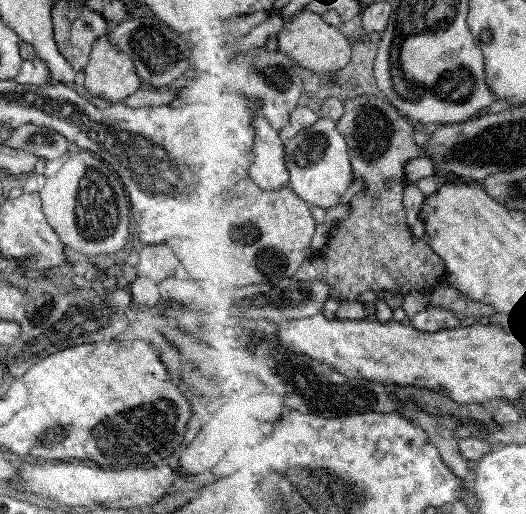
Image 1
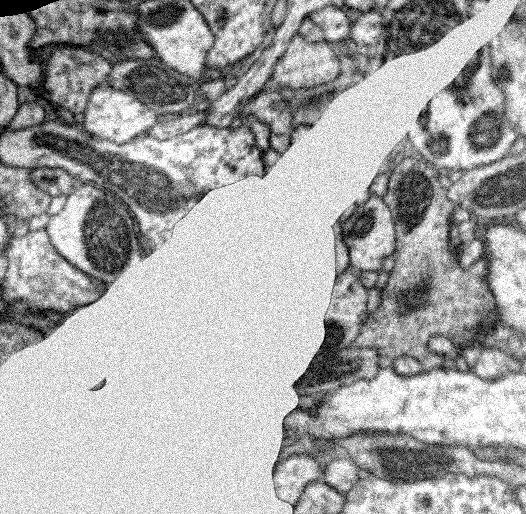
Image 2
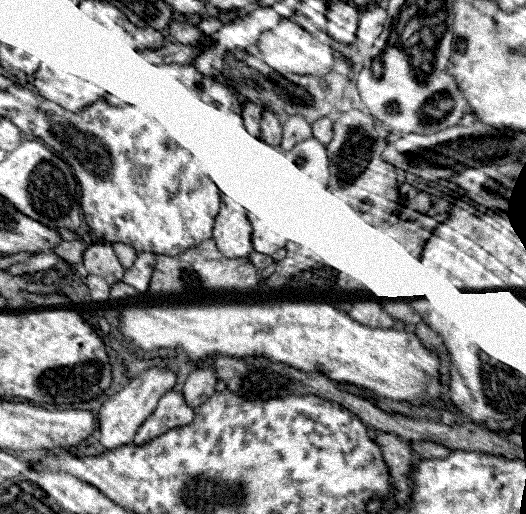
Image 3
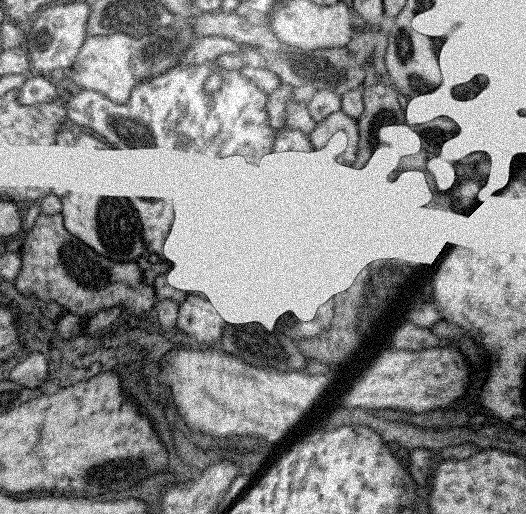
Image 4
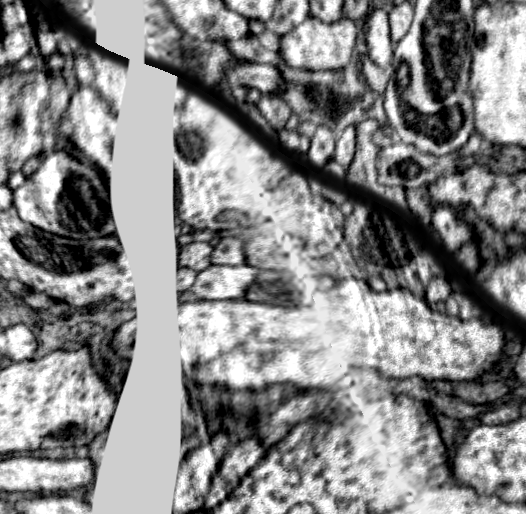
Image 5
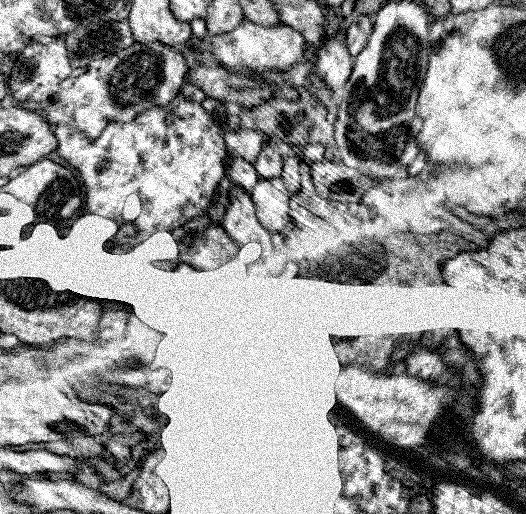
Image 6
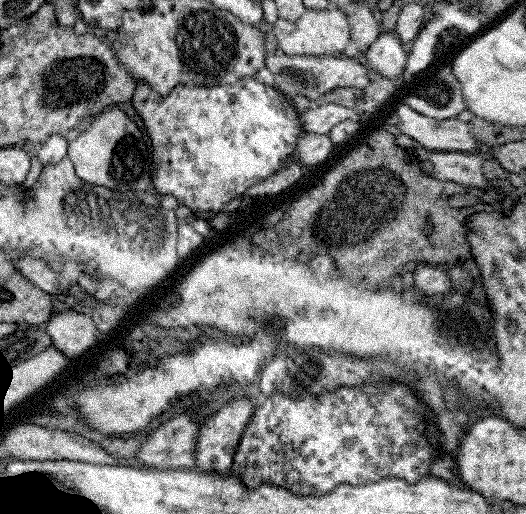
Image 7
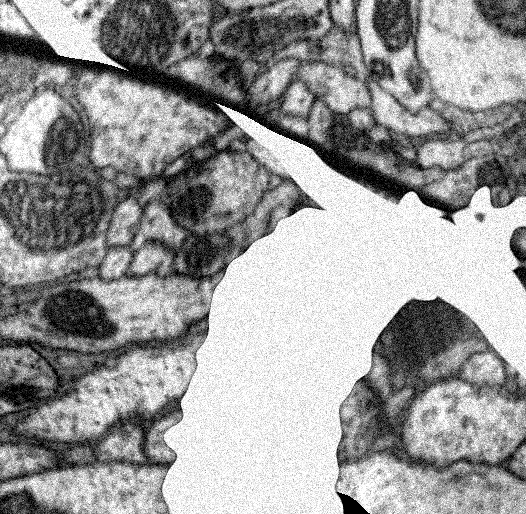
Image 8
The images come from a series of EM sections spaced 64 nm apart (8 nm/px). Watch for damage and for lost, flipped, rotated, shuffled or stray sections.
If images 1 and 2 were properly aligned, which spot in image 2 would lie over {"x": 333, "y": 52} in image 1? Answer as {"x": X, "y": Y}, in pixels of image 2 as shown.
{"x": 323, "y": 68}

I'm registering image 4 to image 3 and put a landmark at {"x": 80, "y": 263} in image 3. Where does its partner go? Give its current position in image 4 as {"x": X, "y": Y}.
{"x": 148, "y": 292}

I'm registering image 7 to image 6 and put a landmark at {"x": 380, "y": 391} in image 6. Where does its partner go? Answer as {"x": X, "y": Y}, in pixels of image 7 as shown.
{"x": 386, "y": 301}

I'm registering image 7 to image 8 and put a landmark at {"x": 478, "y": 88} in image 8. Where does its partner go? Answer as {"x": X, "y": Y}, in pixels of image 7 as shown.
{"x": 512, "y": 108}

